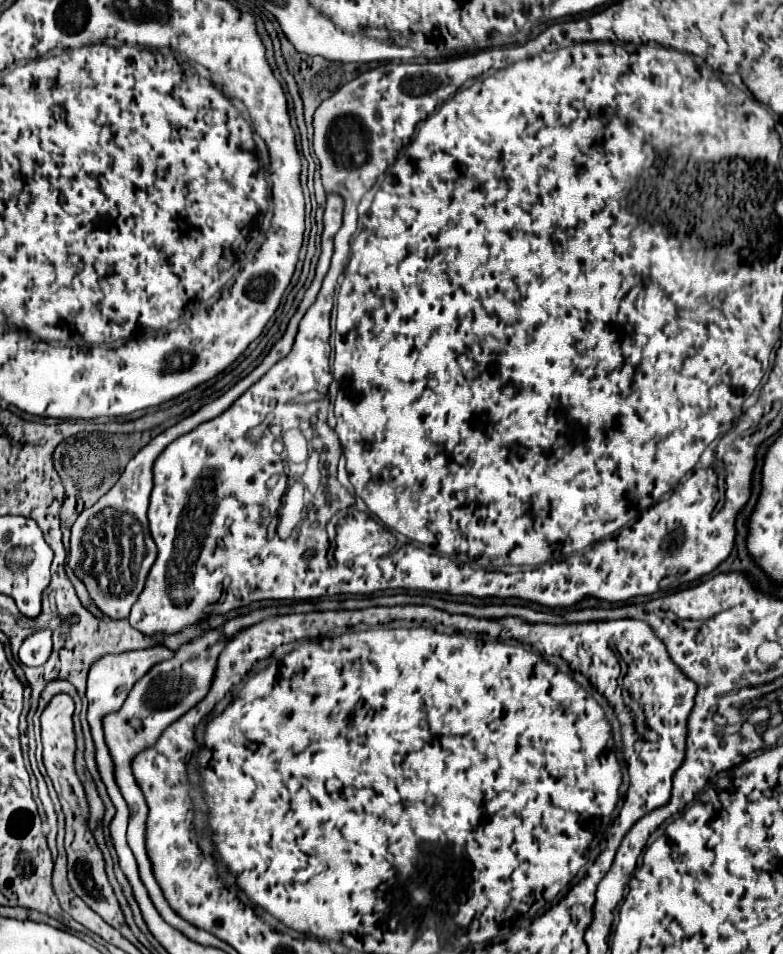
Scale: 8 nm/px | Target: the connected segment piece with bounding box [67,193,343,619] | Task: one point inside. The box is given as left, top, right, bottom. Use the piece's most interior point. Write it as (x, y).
(121, 516)

